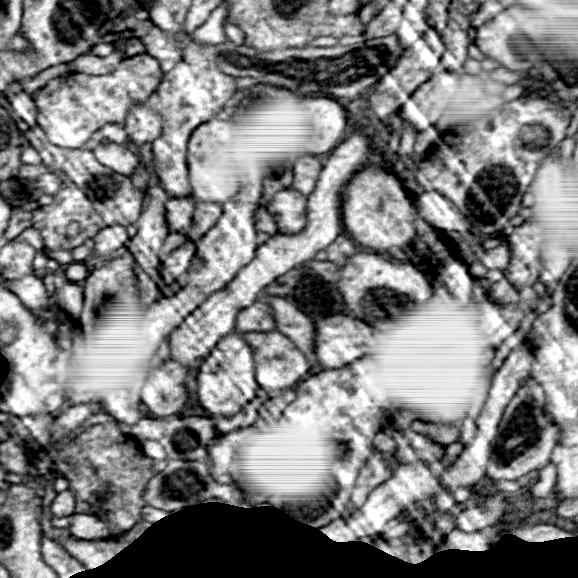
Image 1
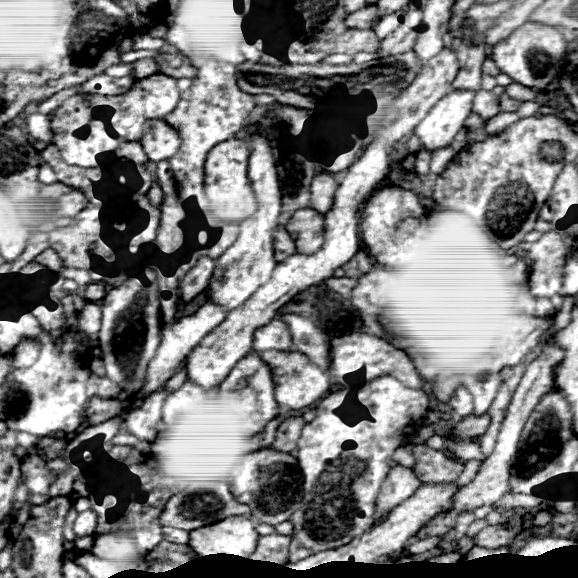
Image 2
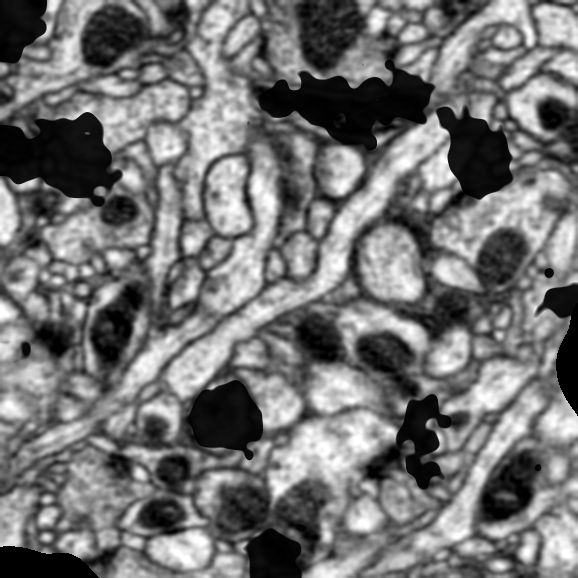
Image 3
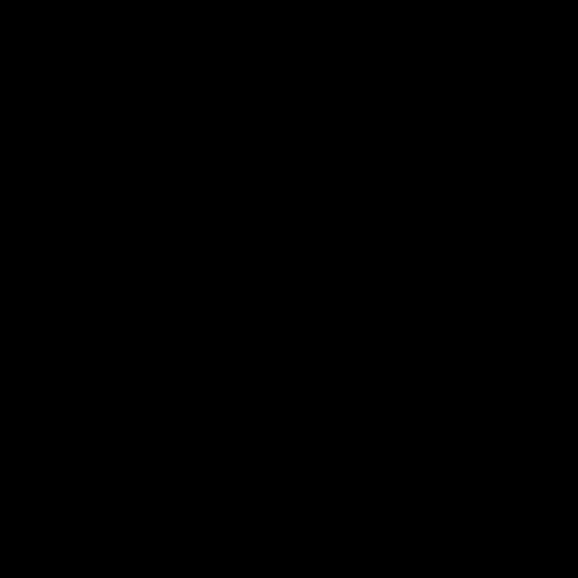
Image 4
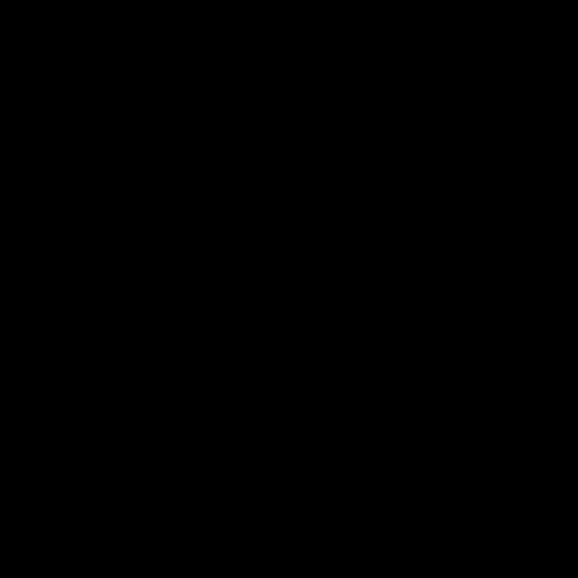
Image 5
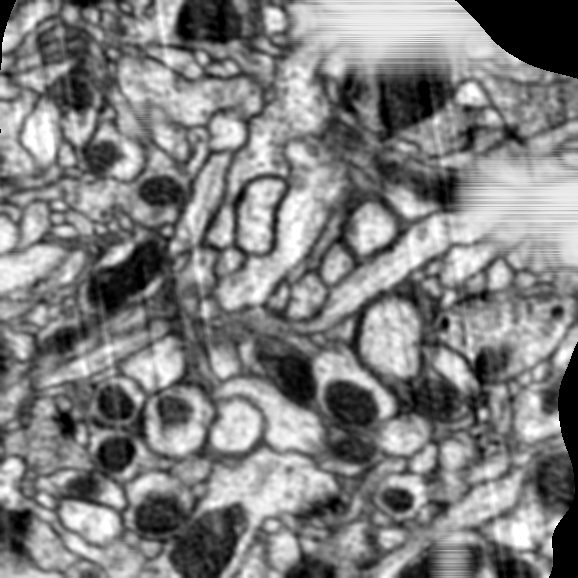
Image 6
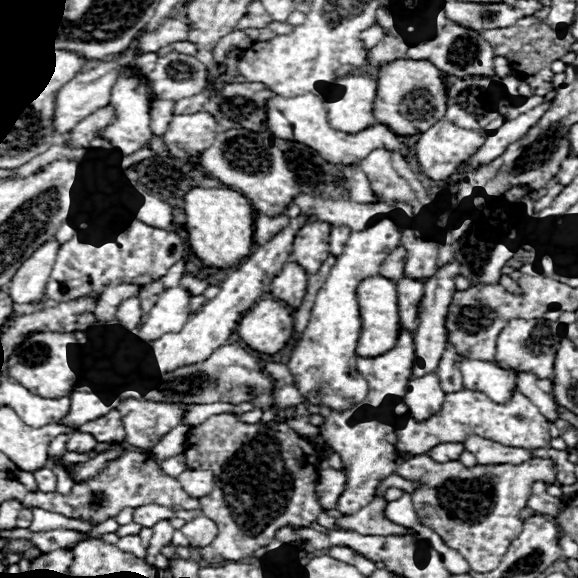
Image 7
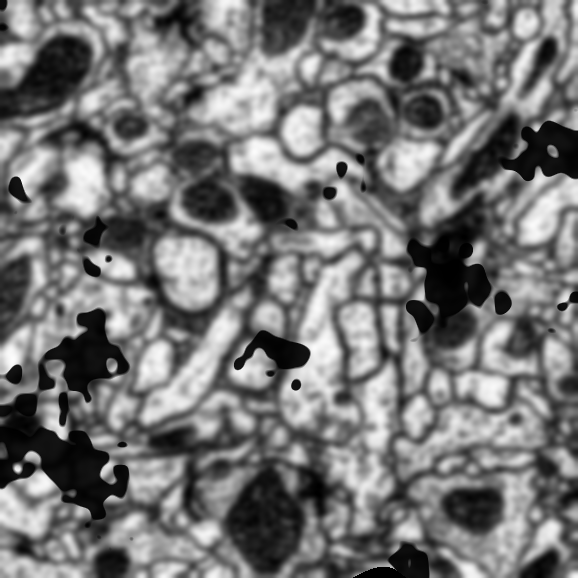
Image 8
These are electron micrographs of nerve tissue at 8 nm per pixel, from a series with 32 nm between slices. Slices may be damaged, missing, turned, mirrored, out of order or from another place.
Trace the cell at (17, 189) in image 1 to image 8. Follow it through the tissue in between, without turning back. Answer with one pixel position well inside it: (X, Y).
(510, 347)

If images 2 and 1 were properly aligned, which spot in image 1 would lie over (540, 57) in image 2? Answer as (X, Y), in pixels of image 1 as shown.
(525, 41)

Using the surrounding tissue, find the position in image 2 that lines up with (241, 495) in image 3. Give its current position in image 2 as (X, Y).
(276, 478)

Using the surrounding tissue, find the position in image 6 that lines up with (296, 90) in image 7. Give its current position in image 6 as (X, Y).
(287, 455)

